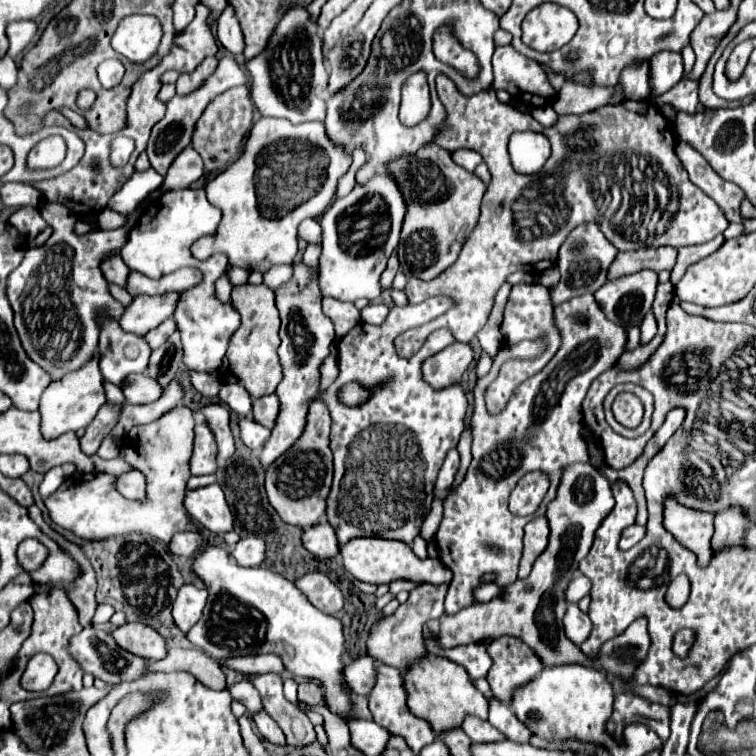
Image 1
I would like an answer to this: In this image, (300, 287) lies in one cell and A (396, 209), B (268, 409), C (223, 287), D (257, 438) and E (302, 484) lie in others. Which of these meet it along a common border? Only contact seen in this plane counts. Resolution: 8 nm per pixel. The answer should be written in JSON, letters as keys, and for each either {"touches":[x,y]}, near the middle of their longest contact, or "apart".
{"A":{"touches":[319,287]},"B":{"touches":[279,409]},"C":"apart","D":{"touches":[266,441]},"E":{"touches":[299,437]}}

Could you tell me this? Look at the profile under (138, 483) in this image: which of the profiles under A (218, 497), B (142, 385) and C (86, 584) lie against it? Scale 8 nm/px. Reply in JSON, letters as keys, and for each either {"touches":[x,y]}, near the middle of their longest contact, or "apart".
{"A":"apart","B":"apart","C":"apart"}

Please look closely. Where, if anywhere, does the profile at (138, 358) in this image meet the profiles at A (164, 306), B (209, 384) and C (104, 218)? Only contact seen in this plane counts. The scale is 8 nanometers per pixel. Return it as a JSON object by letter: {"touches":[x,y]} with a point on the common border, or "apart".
{"A":{"touches":[128,331]},"B":"apart","C":"apart"}

